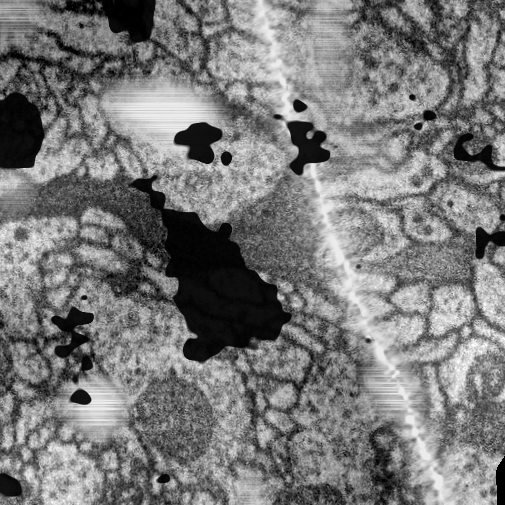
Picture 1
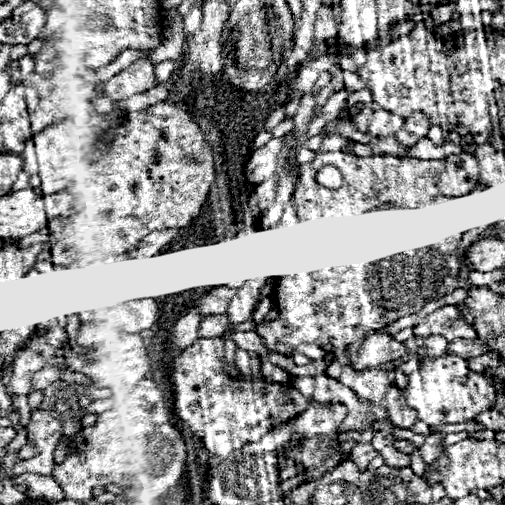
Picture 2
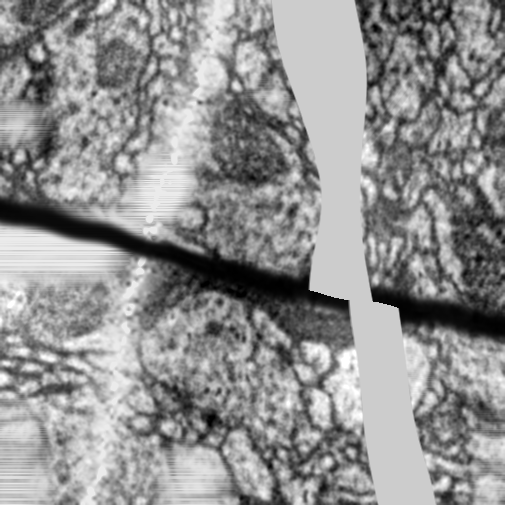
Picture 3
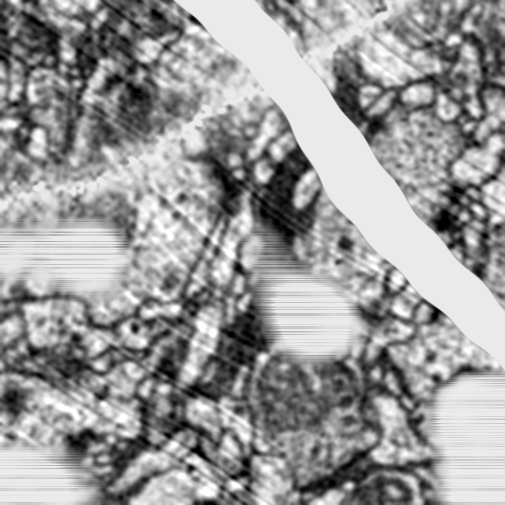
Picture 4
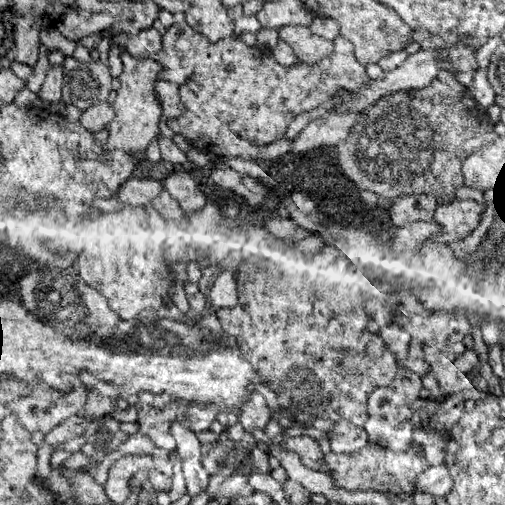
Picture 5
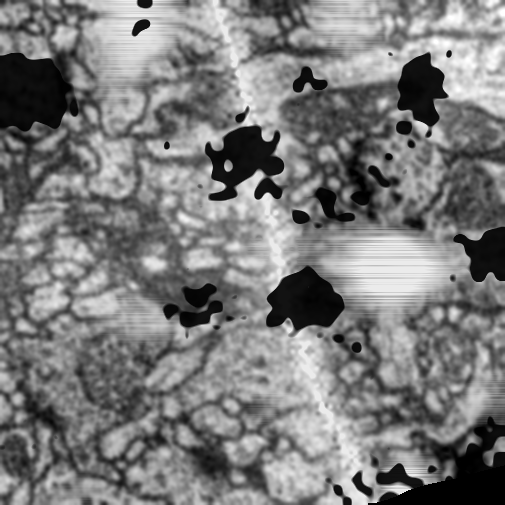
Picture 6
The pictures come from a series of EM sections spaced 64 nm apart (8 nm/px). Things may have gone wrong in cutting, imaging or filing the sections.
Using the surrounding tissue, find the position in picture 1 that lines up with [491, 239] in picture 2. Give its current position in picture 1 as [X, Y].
[223, 500]

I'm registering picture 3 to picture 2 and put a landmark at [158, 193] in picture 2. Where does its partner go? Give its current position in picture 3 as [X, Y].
[227, 342]

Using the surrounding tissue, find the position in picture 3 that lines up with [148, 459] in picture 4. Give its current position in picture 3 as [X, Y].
[14, 192]

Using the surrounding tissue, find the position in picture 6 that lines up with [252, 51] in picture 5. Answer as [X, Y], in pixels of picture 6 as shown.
[263, 405]

